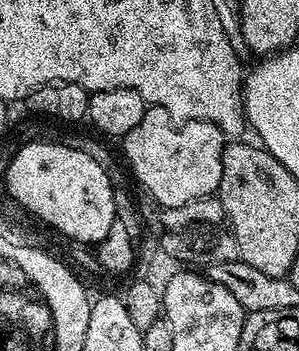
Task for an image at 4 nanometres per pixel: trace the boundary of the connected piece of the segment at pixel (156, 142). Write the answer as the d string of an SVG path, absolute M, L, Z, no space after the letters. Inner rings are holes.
M155 107L145 108L142 123L138 123L138 127L134 127L134 131L130 131L122 138L124 157L128 160L133 175L140 180L141 187L164 209L182 207L182 203L213 196L219 190L222 179L222 151L225 144L225 133L214 123L186 121L177 124L165 109Z

